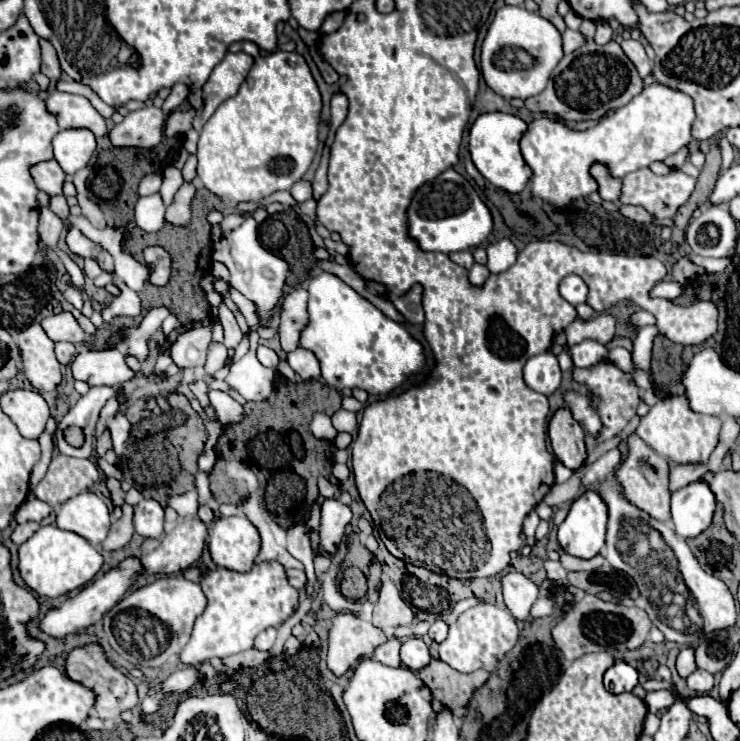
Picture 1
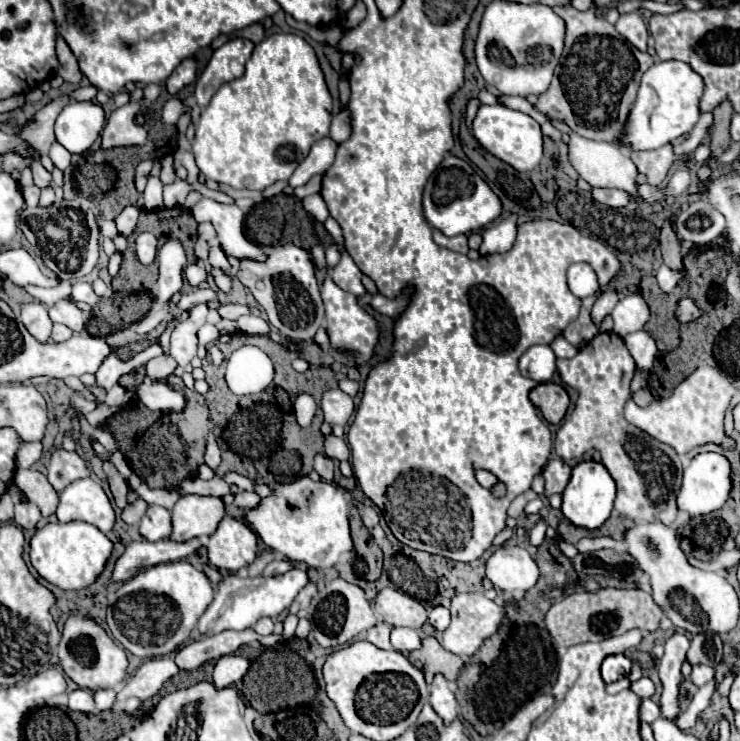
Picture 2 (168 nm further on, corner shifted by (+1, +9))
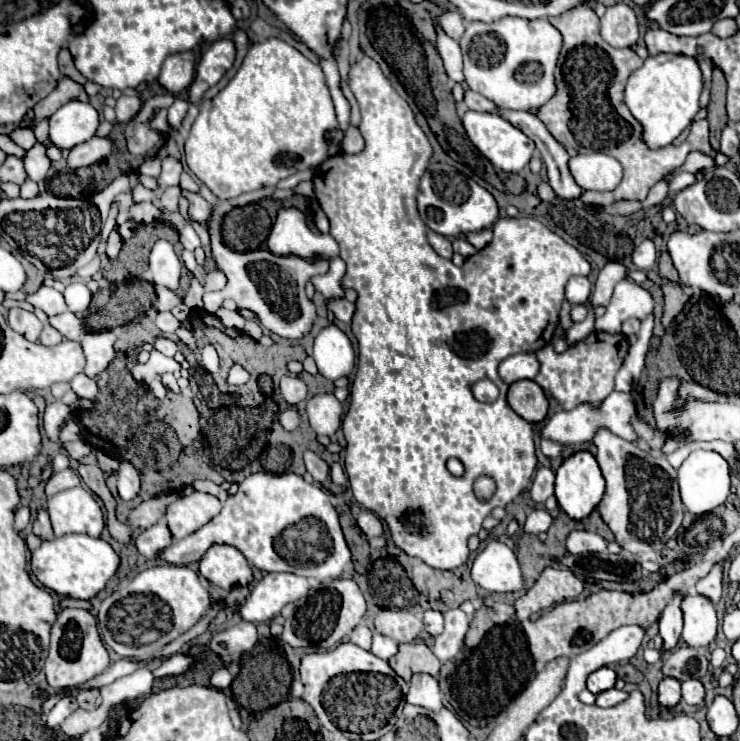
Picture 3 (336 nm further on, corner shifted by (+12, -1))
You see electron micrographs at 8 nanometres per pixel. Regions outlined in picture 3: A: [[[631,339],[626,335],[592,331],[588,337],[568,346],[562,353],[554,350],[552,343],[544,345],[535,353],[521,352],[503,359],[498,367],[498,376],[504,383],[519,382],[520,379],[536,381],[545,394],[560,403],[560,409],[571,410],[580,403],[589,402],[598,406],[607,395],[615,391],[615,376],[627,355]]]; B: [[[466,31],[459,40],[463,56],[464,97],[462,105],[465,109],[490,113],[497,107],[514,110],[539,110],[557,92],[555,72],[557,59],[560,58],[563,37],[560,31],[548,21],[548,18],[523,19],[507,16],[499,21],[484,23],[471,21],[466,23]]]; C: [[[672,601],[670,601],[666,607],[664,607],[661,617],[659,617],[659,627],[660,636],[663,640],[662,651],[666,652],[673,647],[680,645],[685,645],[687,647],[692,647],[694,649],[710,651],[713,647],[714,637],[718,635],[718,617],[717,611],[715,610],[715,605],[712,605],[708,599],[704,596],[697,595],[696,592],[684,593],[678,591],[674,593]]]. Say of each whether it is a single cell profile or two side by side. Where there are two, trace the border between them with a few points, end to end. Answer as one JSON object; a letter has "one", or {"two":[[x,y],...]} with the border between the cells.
{"A":{"two":[[535,353],[539,368],[533,379]]},"B":{"two":[[465,87],[483,94],[497,106]]},"C":{"two":[[686,593],[682,597],[680,604],[682,614],[681,642]]}}

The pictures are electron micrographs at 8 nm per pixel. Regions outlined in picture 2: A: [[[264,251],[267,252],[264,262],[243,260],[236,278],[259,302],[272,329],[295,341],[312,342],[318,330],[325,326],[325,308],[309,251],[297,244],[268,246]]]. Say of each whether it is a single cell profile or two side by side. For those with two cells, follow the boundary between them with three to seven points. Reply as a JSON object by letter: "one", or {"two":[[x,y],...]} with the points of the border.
{"A":"one"}

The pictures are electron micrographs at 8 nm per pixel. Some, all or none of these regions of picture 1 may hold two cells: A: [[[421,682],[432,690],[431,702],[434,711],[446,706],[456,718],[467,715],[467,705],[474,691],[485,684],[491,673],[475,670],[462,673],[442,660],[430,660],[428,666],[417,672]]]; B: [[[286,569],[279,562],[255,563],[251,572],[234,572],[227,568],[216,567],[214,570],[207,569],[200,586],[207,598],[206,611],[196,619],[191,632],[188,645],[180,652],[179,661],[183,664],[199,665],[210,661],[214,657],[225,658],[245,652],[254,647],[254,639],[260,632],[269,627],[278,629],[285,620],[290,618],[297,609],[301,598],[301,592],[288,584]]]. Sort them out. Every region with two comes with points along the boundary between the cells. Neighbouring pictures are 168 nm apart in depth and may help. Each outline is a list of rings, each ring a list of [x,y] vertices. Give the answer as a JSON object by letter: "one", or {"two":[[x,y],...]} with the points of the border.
{"A":"one","B":"one"}

